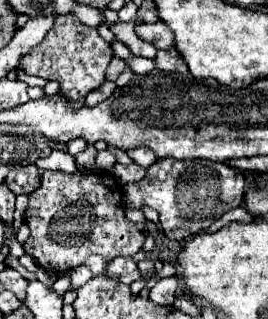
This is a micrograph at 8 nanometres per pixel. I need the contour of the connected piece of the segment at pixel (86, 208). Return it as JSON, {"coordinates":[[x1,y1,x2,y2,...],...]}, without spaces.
{"coordinates":[[45,171,41,177,39,191,33,191,29,195,29,207,25,211,25,221,31,229,29,239,25,241,23,249,27,255,31,255,39,267,43,267,49,273,67,273,79,265,87,265,93,275,105,273,111,259,125,255,133,257,145,243,143,231,135,227,135,223,125,219,123,213,123,195,119,189,117,179,103,171,103,173,65,173,65,171]]}

